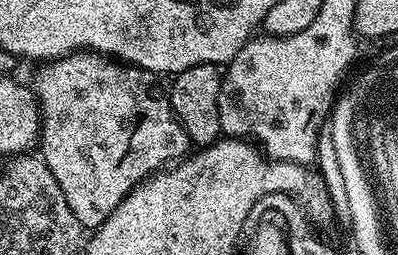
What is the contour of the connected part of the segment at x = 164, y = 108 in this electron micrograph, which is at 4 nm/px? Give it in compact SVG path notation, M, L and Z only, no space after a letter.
M72 51L62 59L51 59L40 64L37 76L31 80L33 94L37 97L37 106L41 109L41 137L39 140L39 158L51 169L52 176L59 183L59 189L63 191L63 197L67 199L67 205L71 205L71 213L81 222L82 228L95 229L107 221L107 217L131 193L133 187L139 186L141 182L158 171L168 168L174 161L180 161L190 154L191 144L183 125L173 112L173 106L169 100L169 89L164 78L158 76L156 71L148 71L142 67L135 67L132 63L118 61L110 56L101 55L98 51Z

